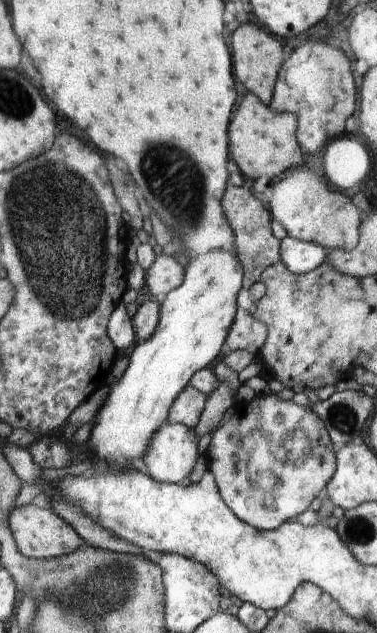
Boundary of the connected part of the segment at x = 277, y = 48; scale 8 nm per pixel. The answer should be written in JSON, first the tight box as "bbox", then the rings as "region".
{"bbox":[232,20,287,108],"region":[[[246,20],[242,21],[232,34],[234,74],[250,93],[258,96],[266,108],[270,106],[278,71],[286,59],[287,52],[276,35]]]}

